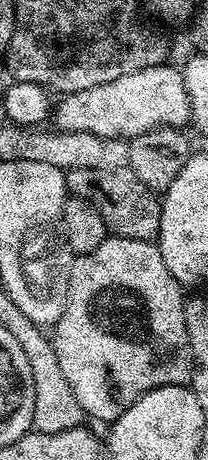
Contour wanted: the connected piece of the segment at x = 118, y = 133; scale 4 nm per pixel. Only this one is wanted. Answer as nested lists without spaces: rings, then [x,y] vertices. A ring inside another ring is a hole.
[[[171,66],[125,73],[125,77],[117,77],[117,81],[105,81],[105,85],[93,85],[93,89],[62,96],[60,103],[53,107],[54,130],[93,133],[105,141],[130,141],[158,127],[186,128],[191,121],[189,93],[185,93],[182,70]]]

